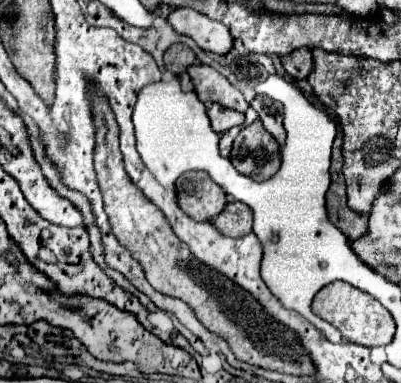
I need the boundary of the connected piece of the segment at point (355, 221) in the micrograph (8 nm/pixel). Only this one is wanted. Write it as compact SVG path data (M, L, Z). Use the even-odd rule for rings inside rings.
M342 134L336 136L332 146L332 168L330 168L332 184L326 194L326 202L328 202L328 216L332 224L336 224L348 236L348 240L354 242L358 240L358 236L362 238L366 234L368 218L358 216L354 210L348 208L344 176L340 172L342 172Z

